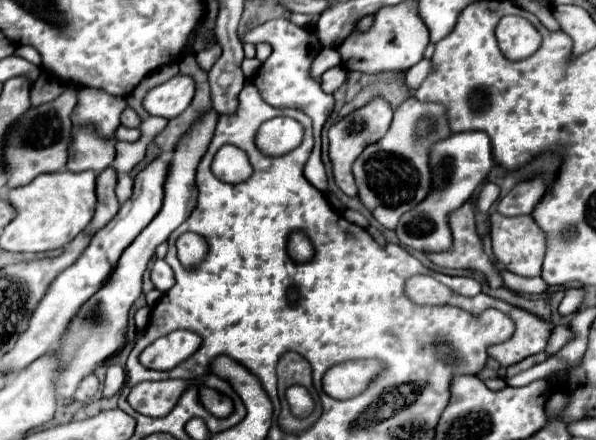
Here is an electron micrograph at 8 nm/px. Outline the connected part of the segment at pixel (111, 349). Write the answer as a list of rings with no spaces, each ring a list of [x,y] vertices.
[[[210,111],[208,115],[204,115],[186,135],[186,139],[182,139],[182,143],[176,147],[176,151],[172,153],[170,159],[170,175],[166,179],[166,191],[164,191],[164,205],[158,211],[158,215],[150,221],[148,227],[144,227],[144,231],[130,243],[130,247],[124,249],[118,267],[114,269],[114,273],[110,275],[110,279],[106,281],[106,285],[94,293],[78,311],[78,315],[74,317],[74,321],[68,327],[66,337],[60,343],[60,359],[62,359],[62,375],[58,379],[58,395],[60,397],[72,397],[78,383],[94,373],[94,369],[98,365],[102,365],[108,357],[118,355],[126,343],[126,327],[128,327],[128,313],[130,307],[134,305],[134,301],[142,295],[142,275],[148,267],[148,261],[155,255],[156,247],[160,243],[164,243],[170,233],[182,225],[190,211],[194,209],[198,191],[194,185],[194,171],[202,159],[202,155],[206,153],[206,147],[210,145],[210,139],[214,135],[214,123],[218,121],[218,113]]]

